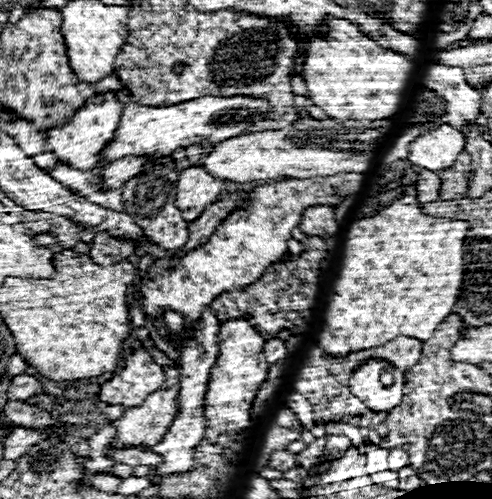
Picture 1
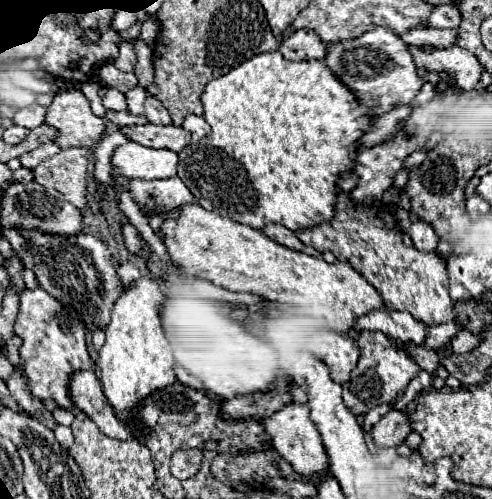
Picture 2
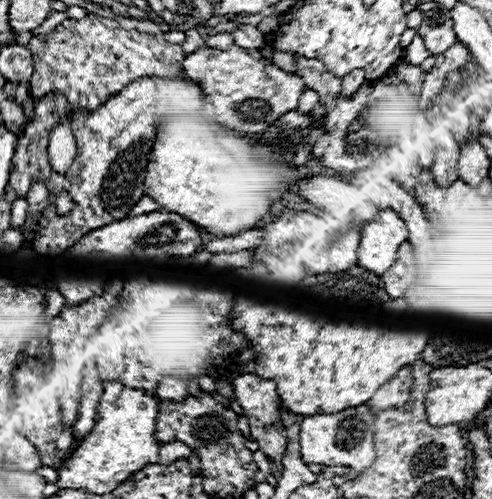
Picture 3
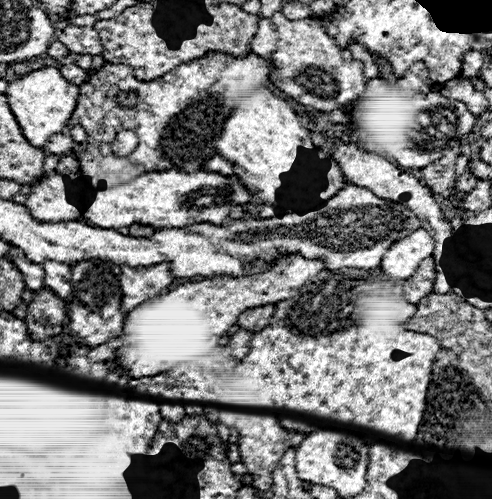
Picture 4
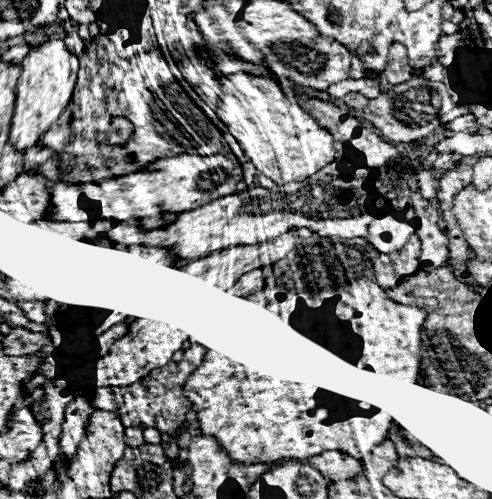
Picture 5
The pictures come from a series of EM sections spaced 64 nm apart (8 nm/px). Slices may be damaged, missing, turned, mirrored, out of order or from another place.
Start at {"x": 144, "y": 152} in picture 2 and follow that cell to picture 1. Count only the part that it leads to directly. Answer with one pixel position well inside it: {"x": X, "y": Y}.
{"x": 435, "y": 152}

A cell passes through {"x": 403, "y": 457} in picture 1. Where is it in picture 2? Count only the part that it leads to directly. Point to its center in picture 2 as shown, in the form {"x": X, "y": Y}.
{"x": 445, "y": 14}

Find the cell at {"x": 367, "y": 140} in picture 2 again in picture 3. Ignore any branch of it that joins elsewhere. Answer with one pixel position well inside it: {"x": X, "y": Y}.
{"x": 294, "y": 474}

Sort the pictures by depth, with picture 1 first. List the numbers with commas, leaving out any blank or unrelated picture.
1, 5, 4, 3, 2

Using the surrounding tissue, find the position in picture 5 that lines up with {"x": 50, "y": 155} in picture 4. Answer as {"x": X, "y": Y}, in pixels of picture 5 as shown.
{"x": 32, "y": 154}

